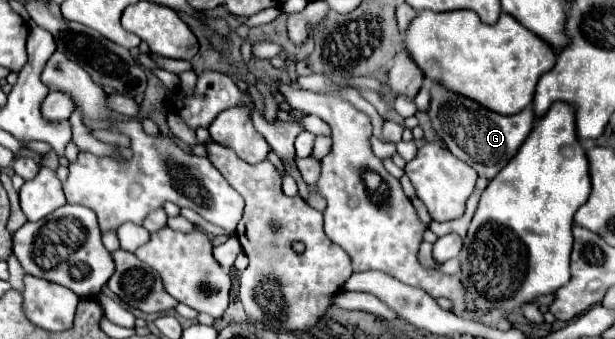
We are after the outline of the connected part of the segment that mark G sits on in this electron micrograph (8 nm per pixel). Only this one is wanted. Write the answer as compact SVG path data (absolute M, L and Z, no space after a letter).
M432 82L430 120L436 136L446 144L446 148L454 156L470 164L480 176L486 176L488 180L492 180L510 162L510 158L518 152L526 136L530 134L534 124L534 112L532 108L526 108L512 116L496 114L480 106L478 102L448 90L444 84Z

